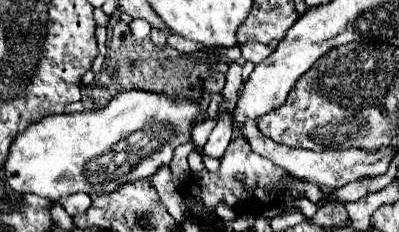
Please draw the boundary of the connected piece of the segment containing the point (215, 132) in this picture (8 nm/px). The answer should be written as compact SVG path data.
M224 115L224 117L218 119L216 127L212 129L212 133L210 133L210 137L208 137L206 145L204 145L204 155L220 159L226 153L226 147L228 147L228 143L230 143L232 137L234 137L232 117Z

